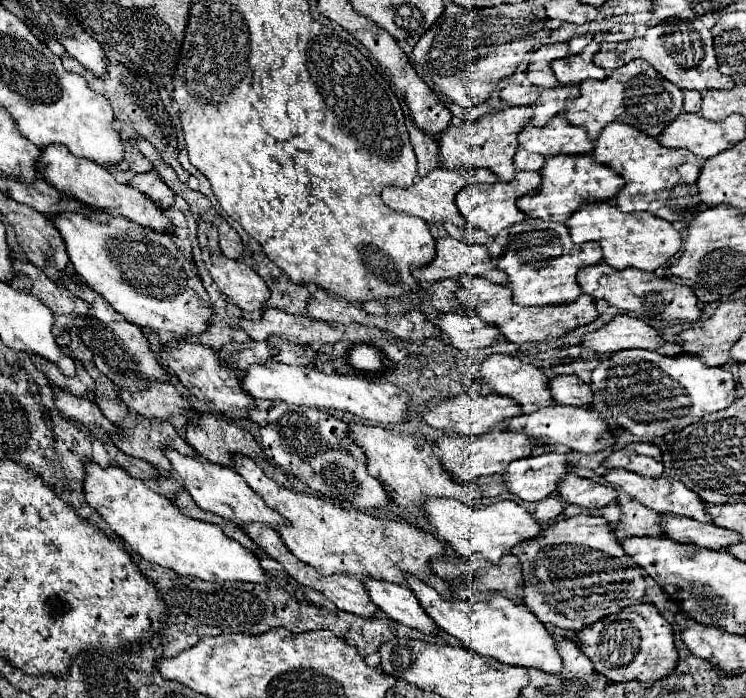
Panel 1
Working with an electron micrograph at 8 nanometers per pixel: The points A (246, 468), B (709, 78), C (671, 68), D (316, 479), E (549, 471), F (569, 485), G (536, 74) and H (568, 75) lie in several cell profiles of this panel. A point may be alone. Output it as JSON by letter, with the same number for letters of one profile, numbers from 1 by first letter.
{"A":1,"B":2,"C":2,"D":3,"E":4,"F":5,"G":6,"H":7}

